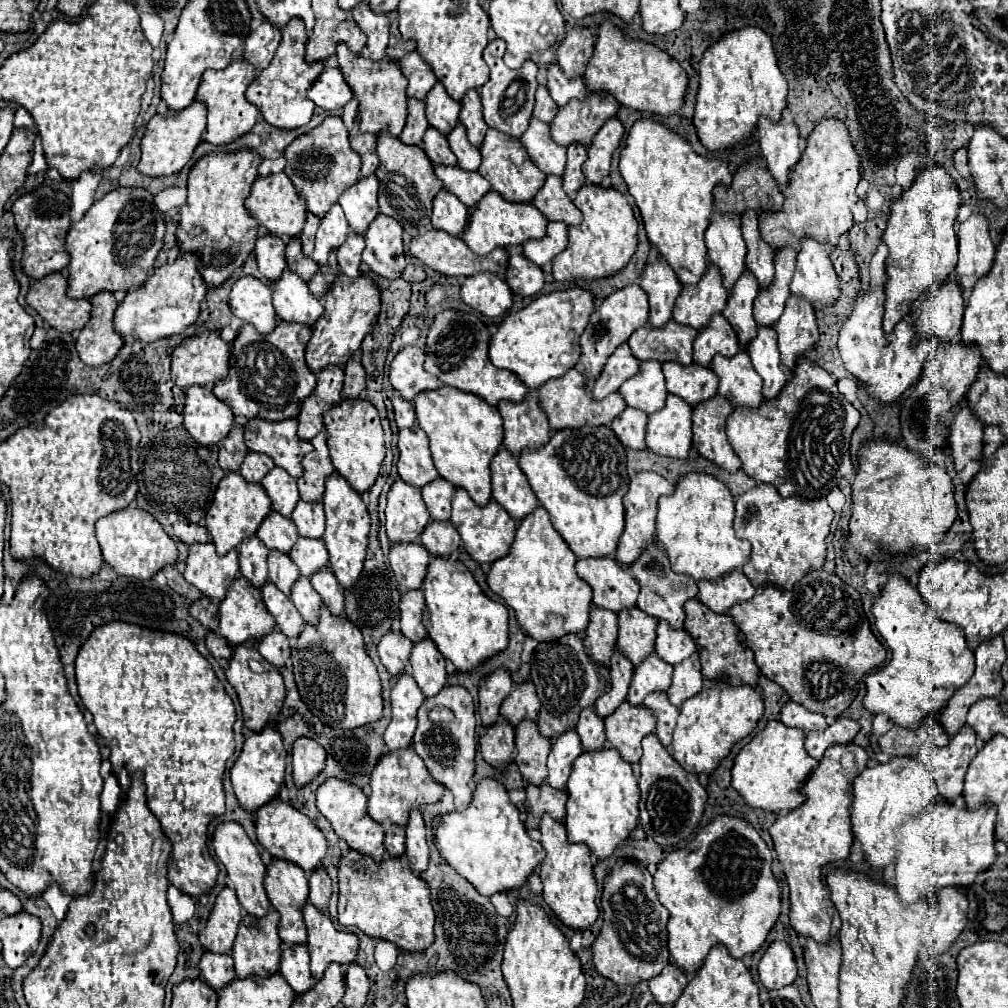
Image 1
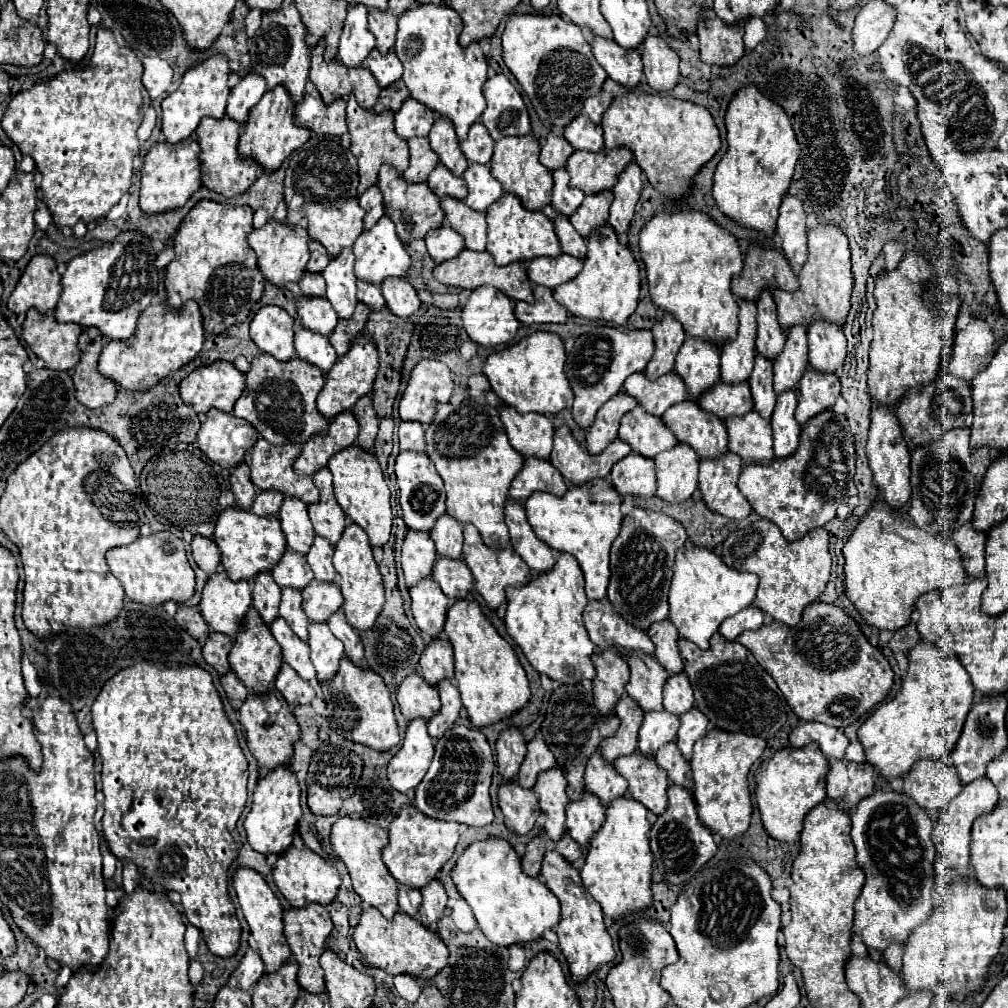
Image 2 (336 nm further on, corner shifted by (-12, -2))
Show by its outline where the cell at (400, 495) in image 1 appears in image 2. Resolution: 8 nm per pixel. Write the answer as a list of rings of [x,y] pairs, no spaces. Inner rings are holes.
[[[408,530],[400,556],[406,586],[410,588],[418,580],[430,576],[434,562],[436,562],[436,550],[430,534],[422,534],[420,530]]]

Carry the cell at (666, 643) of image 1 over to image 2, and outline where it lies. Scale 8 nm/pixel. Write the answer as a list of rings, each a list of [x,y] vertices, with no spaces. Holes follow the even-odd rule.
[[[672,674],[664,686],[664,708],[676,716],[694,706],[694,694],[686,674]]]

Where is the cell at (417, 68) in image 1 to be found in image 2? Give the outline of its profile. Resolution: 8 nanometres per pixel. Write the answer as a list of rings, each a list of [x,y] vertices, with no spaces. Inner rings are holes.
[[[406,98],[400,112],[396,112],[396,132],[404,140],[412,136],[428,136],[432,122],[434,112],[426,110],[422,102],[414,102],[414,98]]]

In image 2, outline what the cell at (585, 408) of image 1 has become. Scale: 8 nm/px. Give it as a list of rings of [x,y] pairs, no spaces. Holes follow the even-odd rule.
[[[562,424],[554,432],[554,448],[550,454],[552,464],[558,468],[558,472],[572,484],[584,484],[592,478],[604,478],[610,468],[630,454],[630,446],[626,442],[610,442],[602,454],[588,454],[586,446],[582,446],[570,426]]]

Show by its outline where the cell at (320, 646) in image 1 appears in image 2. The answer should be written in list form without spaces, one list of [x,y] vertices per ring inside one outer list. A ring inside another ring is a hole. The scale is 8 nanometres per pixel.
[[[344,656],[338,674],[334,674],[330,682],[322,682],[320,688],[326,700],[326,720],[330,722],[330,728],[334,732],[344,736],[346,740],[360,742],[374,750],[390,750],[400,742],[394,704],[380,674],[374,674],[374,670],[370,668],[354,666],[354,662],[348,662],[348,658]]]

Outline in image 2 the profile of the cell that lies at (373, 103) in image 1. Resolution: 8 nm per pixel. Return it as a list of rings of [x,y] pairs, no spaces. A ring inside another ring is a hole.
[[[350,94],[346,118],[348,118],[348,130],[352,134],[350,150],[358,158],[358,166],[360,166],[360,170],[358,170],[360,172],[358,194],[362,194],[370,184],[374,184],[378,180],[378,170],[384,162],[394,164],[400,172],[406,170],[406,166],[408,166],[408,142],[404,138],[398,138],[398,134],[394,130],[394,112],[392,110],[384,110],[384,112],[376,114],[374,110],[360,108],[354,94]]]

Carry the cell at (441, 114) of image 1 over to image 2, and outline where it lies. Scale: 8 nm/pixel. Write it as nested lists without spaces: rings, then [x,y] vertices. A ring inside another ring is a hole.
[[[436,118],[428,134],[428,140],[430,140],[432,150],[440,156],[440,162],[448,166],[456,176],[462,176],[468,162],[460,150],[460,140],[454,134],[452,122],[448,122],[448,118]]]

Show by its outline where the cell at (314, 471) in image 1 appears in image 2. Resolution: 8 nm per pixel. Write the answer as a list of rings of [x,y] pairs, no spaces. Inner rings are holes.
[[[328,466],[318,470],[312,476],[312,480],[320,488],[320,502],[308,506],[310,520],[314,524],[316,534],[330,540],[330,544],[336,544],[338,538],[342,536],[344,528],[346,528],[346,514],[344,514],[344,510],[338,506],[338,502],[334,498],[332,474],[330,474]]]

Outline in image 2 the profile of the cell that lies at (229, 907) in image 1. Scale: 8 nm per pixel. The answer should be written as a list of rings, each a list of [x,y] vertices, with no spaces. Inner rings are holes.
[[[250,948],[250,950],[246,950],[246,954],[242,956],[238,968],[232,972],[228,984],[230,984],[232,988],[250,990],[262,974],[264,974],[264,962],[260,960],[260,954]]]

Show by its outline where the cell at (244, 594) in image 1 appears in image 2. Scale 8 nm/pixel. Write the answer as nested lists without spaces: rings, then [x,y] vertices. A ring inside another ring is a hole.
[[[250,606],[250,610],[246,612],[242,630],[238,632],[238,636],[234,640],[234,648],[228,656],[228,660],[230,660],[230,668],[244,682],[244,686],[256,694],[268,692],[270,684],[274,682],[274,678],[282,666],[282,652],[278,650],[278,644],[274,642],[274,638],[270,638],[270,628],[262,622],[262,618],[260,618],[258,610],[254,610],[254,606]]]

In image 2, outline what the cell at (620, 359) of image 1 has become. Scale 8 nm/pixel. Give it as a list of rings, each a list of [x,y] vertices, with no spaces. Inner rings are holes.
[[[620,390],[618,394],[614,394],[614,398],[610,398],[610,402],[606,402],[598,410],[594,424],[586,432],[586,448],[590,454],[600,454],[616,438],[620,418],[628,410],[632,410],[636,404],[638,402],[634,402],[634,398],[630,398],[630,394],[622,394],[622,390]]]

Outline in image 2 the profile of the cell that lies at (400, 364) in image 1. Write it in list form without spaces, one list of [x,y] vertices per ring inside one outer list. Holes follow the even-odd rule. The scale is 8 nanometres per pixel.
[[[420,360],[410,372],[406,390],[400,398],[400,418],[430,424],[434,404],[448,402],[454,390],[450,368],[438,360]]]

